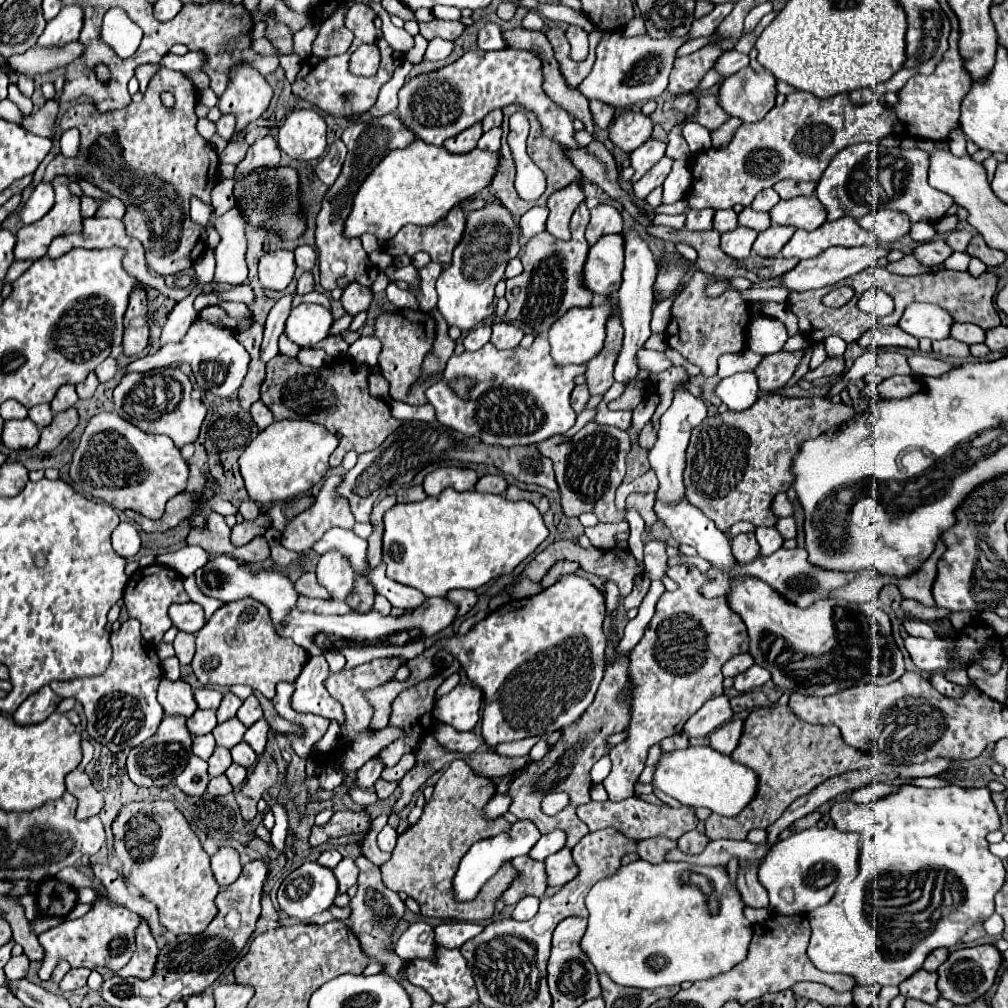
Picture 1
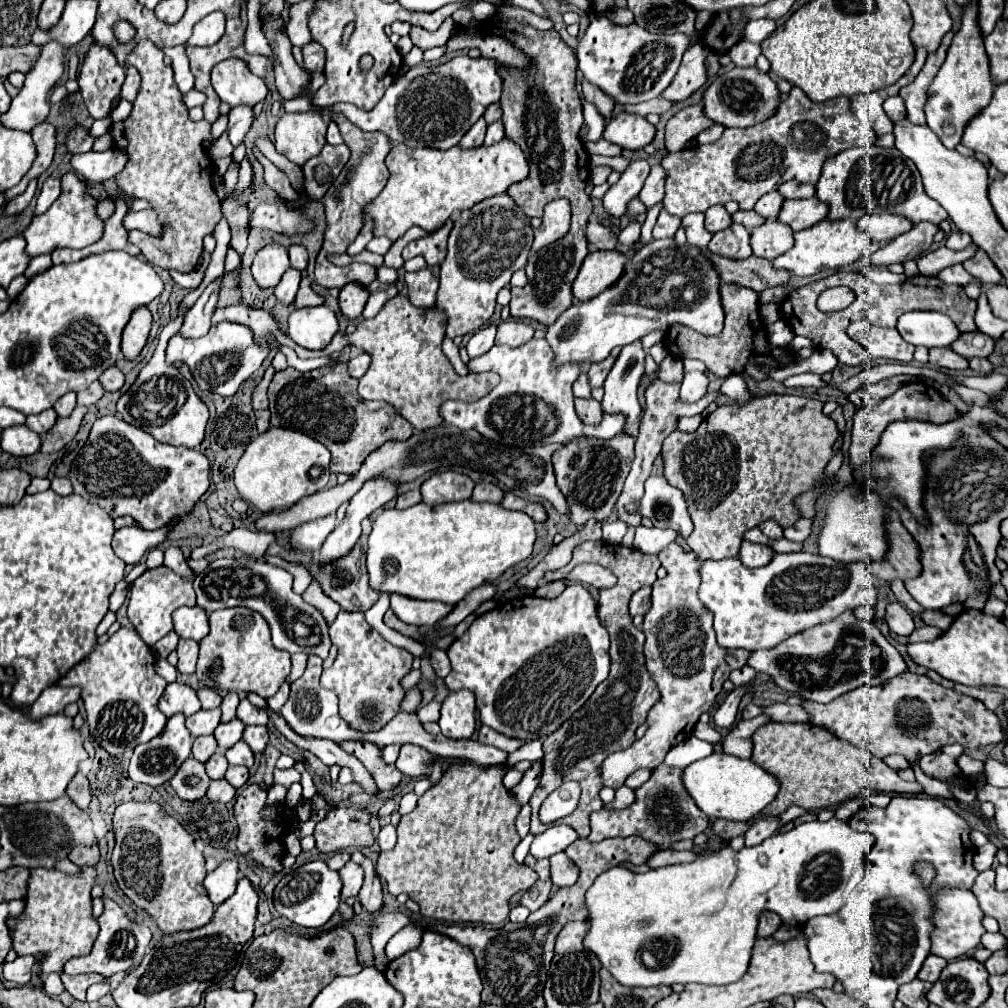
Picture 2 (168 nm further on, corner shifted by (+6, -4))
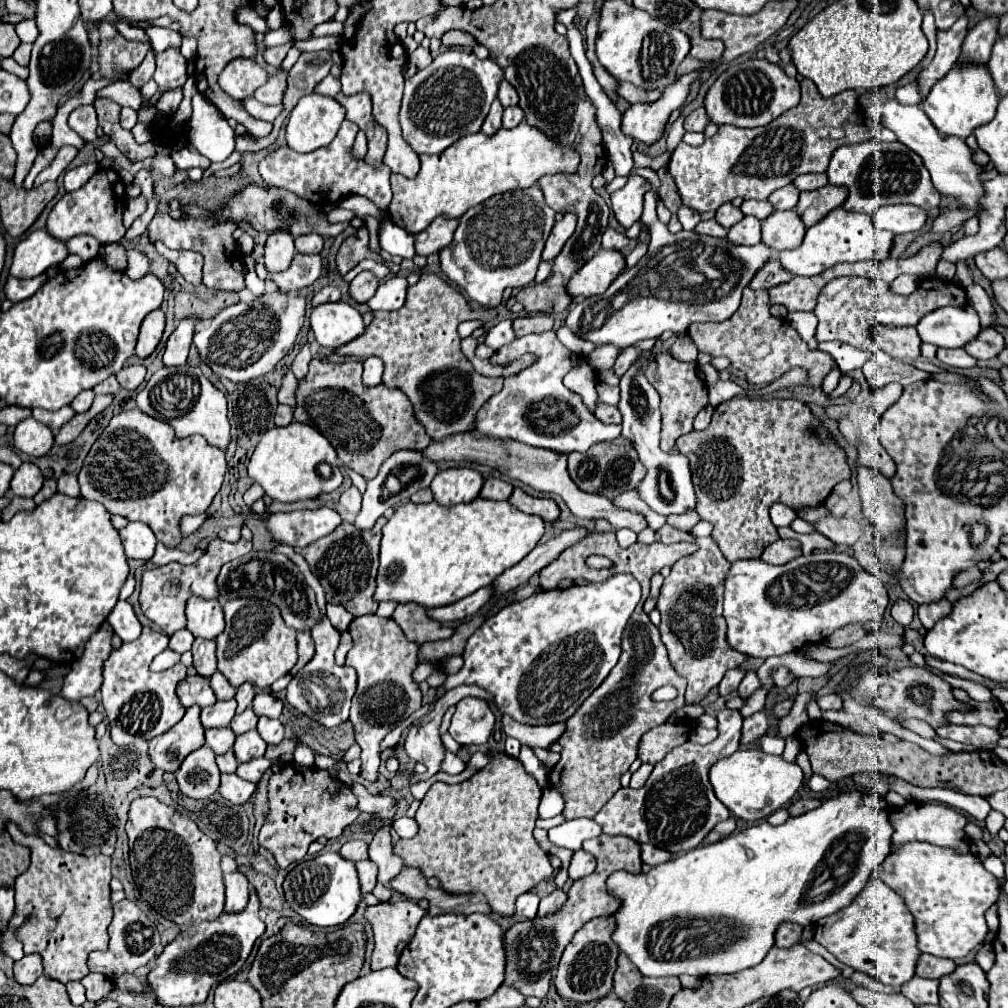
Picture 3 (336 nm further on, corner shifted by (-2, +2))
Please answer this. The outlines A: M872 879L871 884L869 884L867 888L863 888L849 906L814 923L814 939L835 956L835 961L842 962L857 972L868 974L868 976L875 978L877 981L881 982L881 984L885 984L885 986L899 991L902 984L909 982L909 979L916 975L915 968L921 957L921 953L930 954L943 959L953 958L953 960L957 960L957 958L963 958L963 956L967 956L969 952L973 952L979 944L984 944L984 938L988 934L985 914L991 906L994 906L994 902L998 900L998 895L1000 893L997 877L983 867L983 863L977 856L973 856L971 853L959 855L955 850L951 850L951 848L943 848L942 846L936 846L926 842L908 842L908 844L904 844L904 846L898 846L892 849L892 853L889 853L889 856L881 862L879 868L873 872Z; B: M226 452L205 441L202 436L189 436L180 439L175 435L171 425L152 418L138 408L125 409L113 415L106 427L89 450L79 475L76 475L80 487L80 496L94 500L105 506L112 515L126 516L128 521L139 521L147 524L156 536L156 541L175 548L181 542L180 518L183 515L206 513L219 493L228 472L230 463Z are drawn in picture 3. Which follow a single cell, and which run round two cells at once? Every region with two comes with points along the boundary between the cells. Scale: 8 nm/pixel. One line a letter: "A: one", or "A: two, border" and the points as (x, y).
A: two, border (873, 879), (878, 878), (882, 880), (902, 898), (913, 917), (917, 948), (922, 952)
B: one

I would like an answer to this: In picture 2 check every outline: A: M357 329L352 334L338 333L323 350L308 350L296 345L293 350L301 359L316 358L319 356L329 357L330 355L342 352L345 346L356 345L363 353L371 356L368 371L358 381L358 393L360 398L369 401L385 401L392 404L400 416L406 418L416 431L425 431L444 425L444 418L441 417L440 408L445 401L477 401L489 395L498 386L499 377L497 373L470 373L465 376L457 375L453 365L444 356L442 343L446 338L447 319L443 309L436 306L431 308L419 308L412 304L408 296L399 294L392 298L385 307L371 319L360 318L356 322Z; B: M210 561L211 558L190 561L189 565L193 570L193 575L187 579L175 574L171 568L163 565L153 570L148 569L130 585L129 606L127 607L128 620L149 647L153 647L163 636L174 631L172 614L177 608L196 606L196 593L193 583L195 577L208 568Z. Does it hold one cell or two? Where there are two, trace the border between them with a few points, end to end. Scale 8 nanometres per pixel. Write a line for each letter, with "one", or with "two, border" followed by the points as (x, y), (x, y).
A: one
B: one

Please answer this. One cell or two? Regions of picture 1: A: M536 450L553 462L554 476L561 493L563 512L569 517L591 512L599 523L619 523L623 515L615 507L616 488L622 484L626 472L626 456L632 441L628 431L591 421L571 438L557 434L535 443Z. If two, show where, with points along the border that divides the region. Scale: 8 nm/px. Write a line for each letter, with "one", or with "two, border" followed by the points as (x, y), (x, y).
A: one

